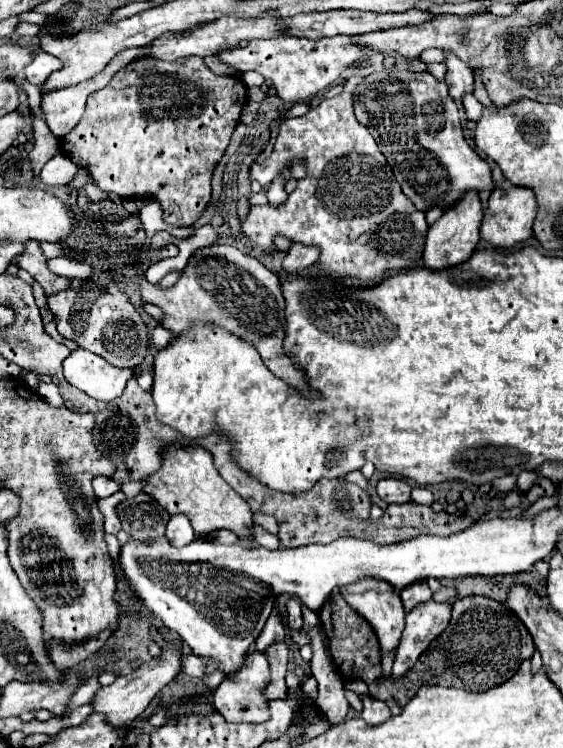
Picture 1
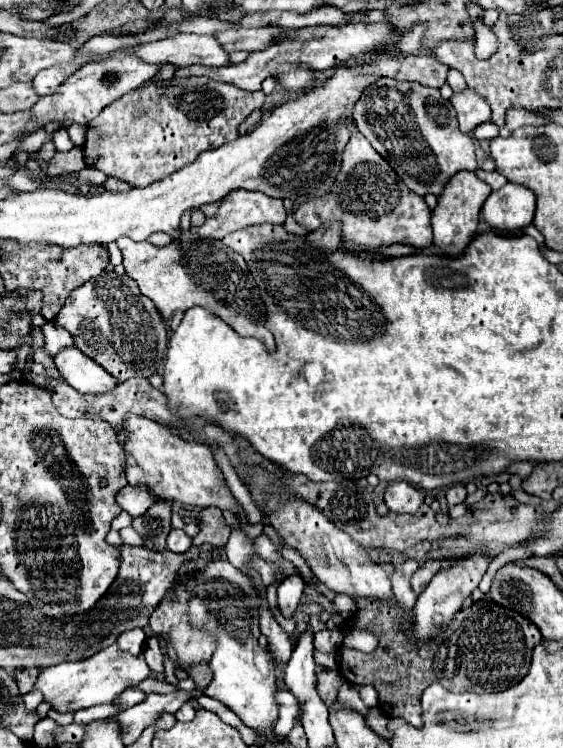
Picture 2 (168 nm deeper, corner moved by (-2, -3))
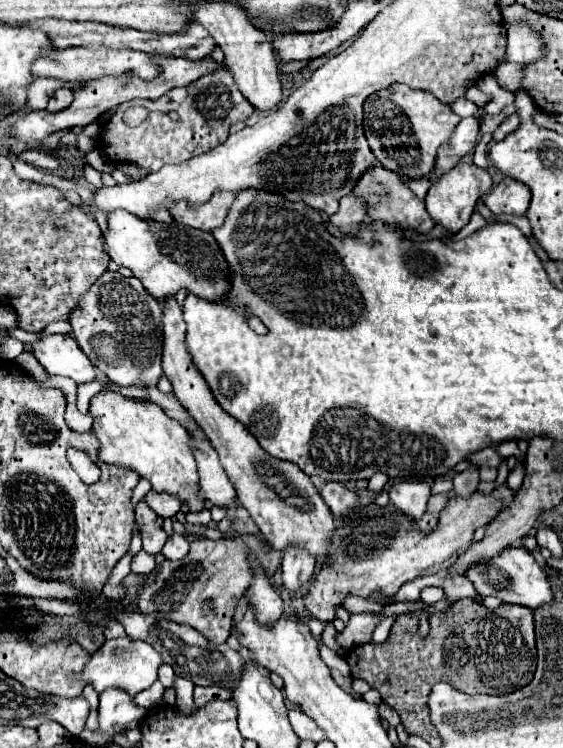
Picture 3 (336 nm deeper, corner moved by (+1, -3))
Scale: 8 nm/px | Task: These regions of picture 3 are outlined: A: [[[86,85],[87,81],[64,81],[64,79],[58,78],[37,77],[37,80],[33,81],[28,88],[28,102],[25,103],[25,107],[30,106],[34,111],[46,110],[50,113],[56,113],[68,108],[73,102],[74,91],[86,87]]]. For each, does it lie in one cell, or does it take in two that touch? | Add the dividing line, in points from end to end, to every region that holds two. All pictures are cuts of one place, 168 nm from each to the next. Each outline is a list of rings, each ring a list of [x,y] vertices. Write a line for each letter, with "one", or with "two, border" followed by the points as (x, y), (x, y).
A: two, border (72, 93), (66, 87), (60, 87), (47, 101), (45, 109)

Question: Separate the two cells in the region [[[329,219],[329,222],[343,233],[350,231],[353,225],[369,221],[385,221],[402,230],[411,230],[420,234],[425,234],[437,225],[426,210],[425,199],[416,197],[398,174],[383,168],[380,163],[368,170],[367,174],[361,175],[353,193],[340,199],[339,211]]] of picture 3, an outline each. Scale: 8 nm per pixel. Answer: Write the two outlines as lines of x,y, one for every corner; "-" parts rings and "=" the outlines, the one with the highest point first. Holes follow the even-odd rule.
380,163
368,170
367,174
361,175
353,193
363,198
364,202
367,203
369,210
367,222
385,221
402,230
411,230
420,234
425,234
437,225
437,222
431,218
430,213
426,210
425,199
416,197
398,174
383,168
=
351,193
340,199
339,211
330,216
329,222
343,233
347,233
353,225
367,222
368,211
368,206
364,199
358,197
355,193

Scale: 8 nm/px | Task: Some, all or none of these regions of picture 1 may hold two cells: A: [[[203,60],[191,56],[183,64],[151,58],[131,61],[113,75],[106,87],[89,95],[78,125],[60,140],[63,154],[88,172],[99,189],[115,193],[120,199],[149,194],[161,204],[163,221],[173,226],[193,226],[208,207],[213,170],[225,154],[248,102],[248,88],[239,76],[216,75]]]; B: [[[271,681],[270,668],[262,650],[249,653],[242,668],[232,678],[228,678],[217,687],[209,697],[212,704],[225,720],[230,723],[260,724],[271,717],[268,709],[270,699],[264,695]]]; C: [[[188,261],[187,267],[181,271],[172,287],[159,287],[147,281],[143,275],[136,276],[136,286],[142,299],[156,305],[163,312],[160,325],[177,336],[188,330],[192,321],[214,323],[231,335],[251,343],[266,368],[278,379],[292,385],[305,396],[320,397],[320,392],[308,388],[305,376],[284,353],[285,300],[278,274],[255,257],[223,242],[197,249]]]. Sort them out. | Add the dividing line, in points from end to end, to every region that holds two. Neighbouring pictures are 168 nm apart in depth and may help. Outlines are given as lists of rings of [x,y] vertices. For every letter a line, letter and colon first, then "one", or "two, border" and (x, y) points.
A: one
B: one
C: one

